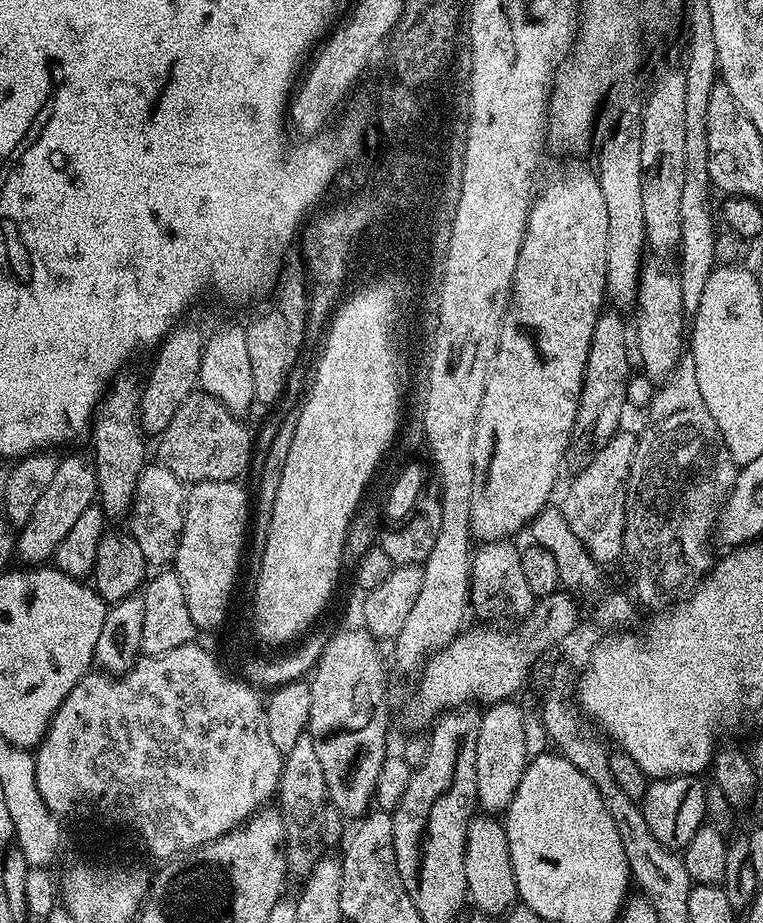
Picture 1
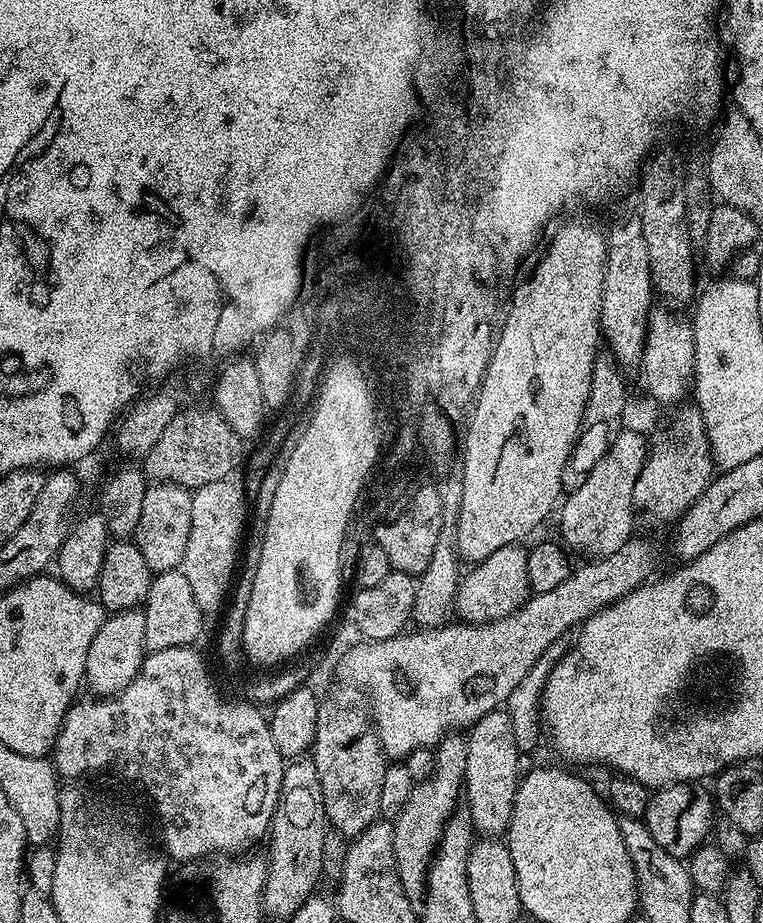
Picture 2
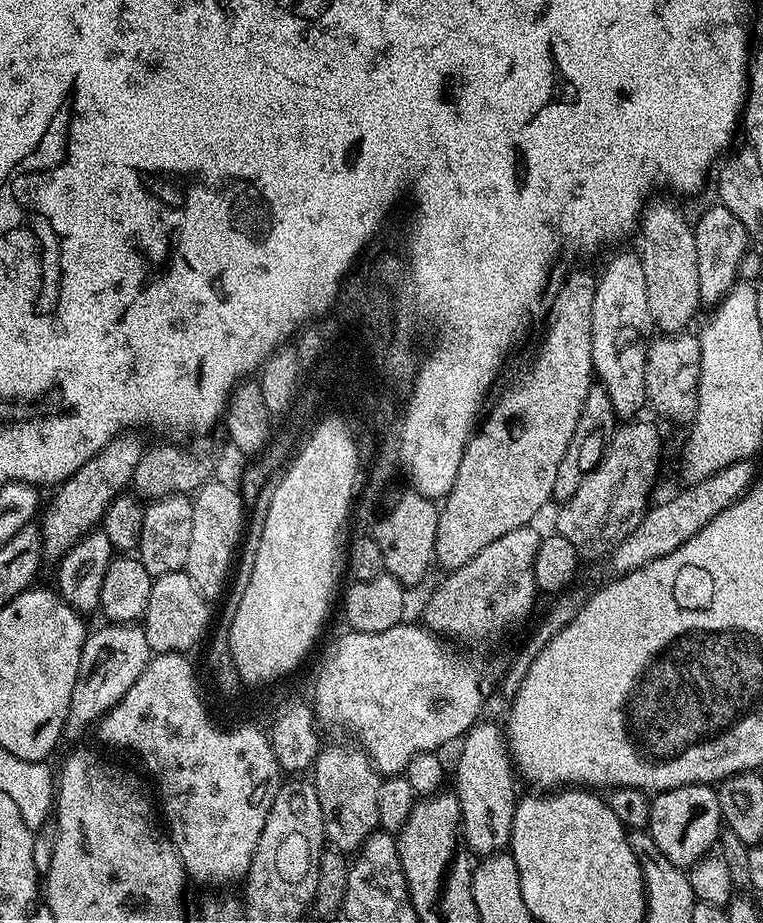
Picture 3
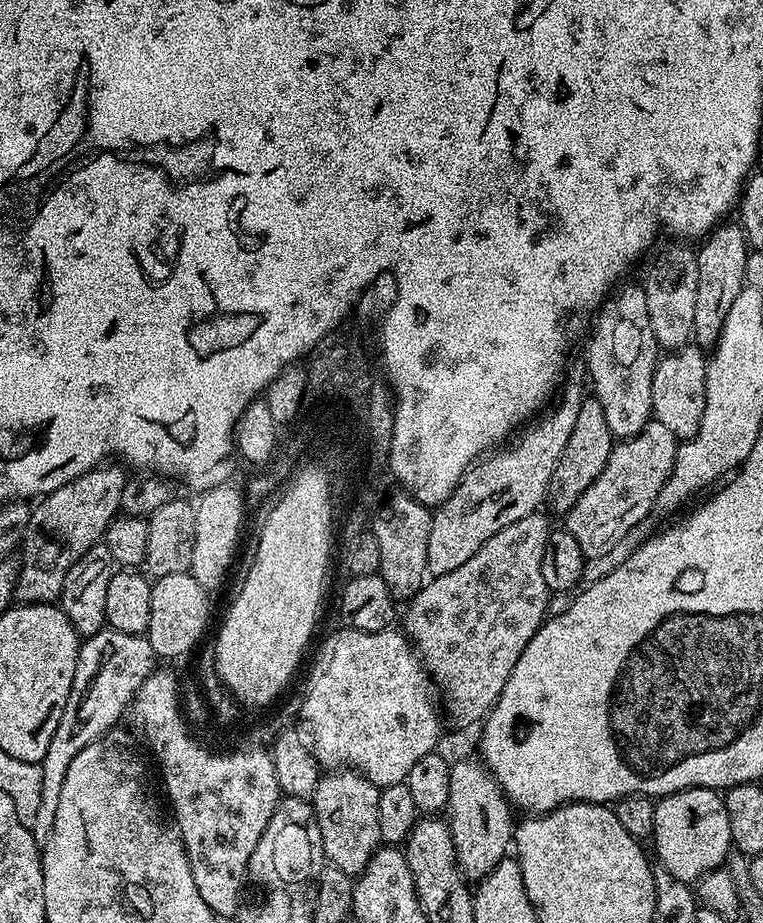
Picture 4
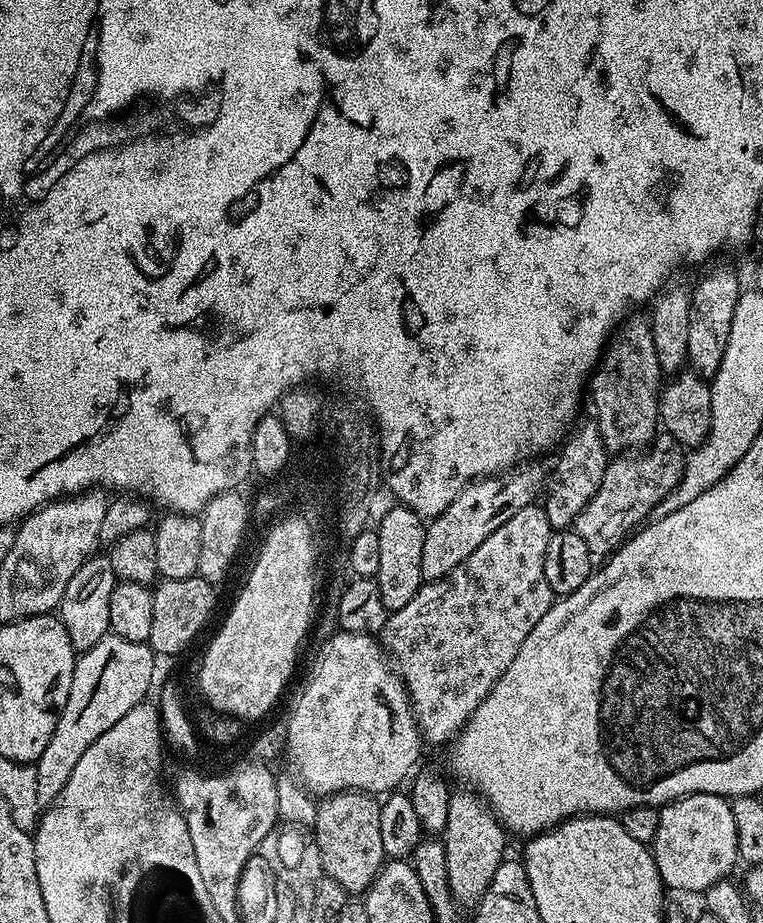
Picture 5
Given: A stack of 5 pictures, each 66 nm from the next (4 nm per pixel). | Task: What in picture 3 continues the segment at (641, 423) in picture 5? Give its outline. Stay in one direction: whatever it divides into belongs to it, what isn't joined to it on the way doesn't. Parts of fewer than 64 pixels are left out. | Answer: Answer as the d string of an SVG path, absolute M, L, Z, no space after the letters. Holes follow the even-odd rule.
M639 251L620 252L604 268L596 280L594 302L590 314L592 335L592 370L595 379L610 394L617 417L632 418L646 404L646 358L648 345L654 336L654 325L650 314L650 301L646 298L646 273L642 271Z

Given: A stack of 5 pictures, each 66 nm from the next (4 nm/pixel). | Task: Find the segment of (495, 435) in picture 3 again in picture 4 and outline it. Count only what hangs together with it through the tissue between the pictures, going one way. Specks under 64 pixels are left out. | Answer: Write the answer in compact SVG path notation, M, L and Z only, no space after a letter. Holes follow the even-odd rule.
M567 384L562 388L564 401L557 406L556 412L541 415L540 424L529 423L515 438L477 460L465 472L450 498L433 511L430 543L426 546L429 577L458 570L458 566L474 558L498 530L510 526L510 522L518 522L518 518L526 518L526 514L537 511L545 503L550 474L554 474L554 466L558 466L558 458L562 450L566 450L566 441L570 439L570 430L574 430L582 399L579 386Z

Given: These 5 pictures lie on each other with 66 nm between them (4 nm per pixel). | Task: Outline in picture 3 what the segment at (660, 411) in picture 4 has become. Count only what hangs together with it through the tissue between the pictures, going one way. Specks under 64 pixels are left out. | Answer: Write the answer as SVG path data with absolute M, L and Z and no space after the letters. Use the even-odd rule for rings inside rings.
M660 334L648 345L646 404L660 416L687 425L696 419L700 385L700 337L692 334Z

